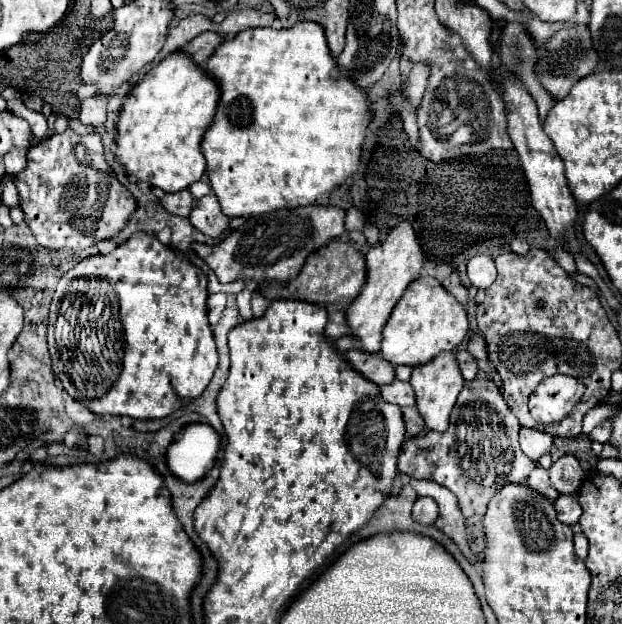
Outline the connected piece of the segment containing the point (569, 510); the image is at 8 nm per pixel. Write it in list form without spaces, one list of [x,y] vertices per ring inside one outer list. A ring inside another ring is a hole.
[[[559,493],[559,497],[555,499],[555,511],[557,511],[557,519],[561,523],[567,523],[567,525],[575,525],[581,517],[581,505],[579,505],[579,499],[577,499],[577,493]]]

